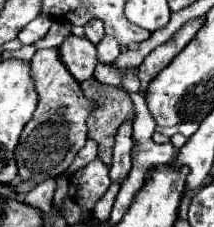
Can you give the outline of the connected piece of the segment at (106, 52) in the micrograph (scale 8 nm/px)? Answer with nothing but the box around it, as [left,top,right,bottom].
[97,35,121,63]

